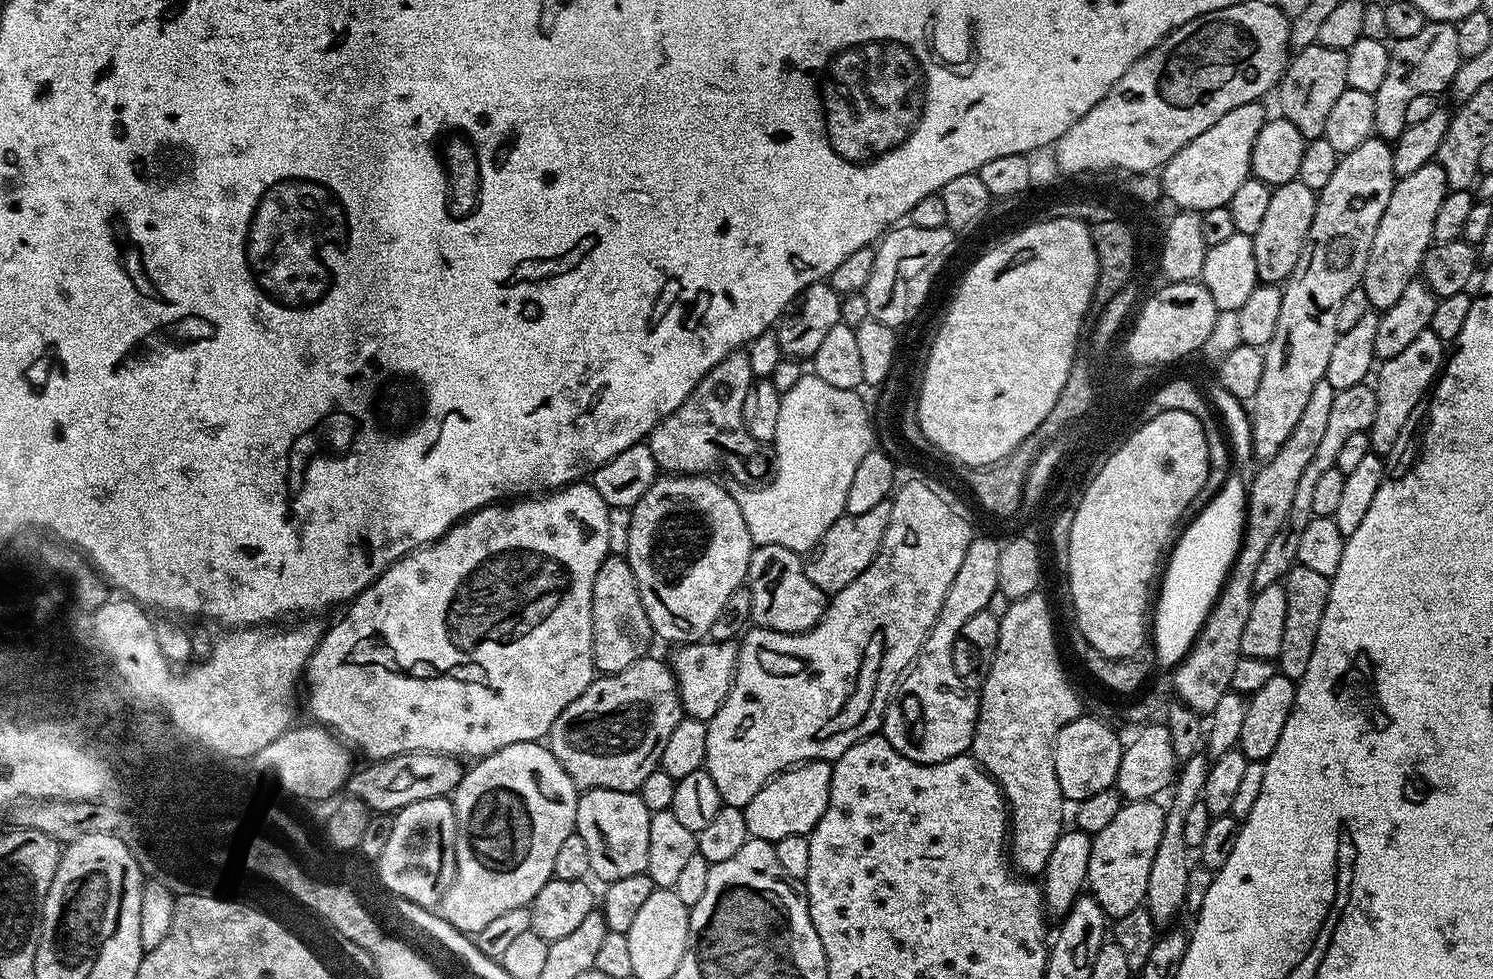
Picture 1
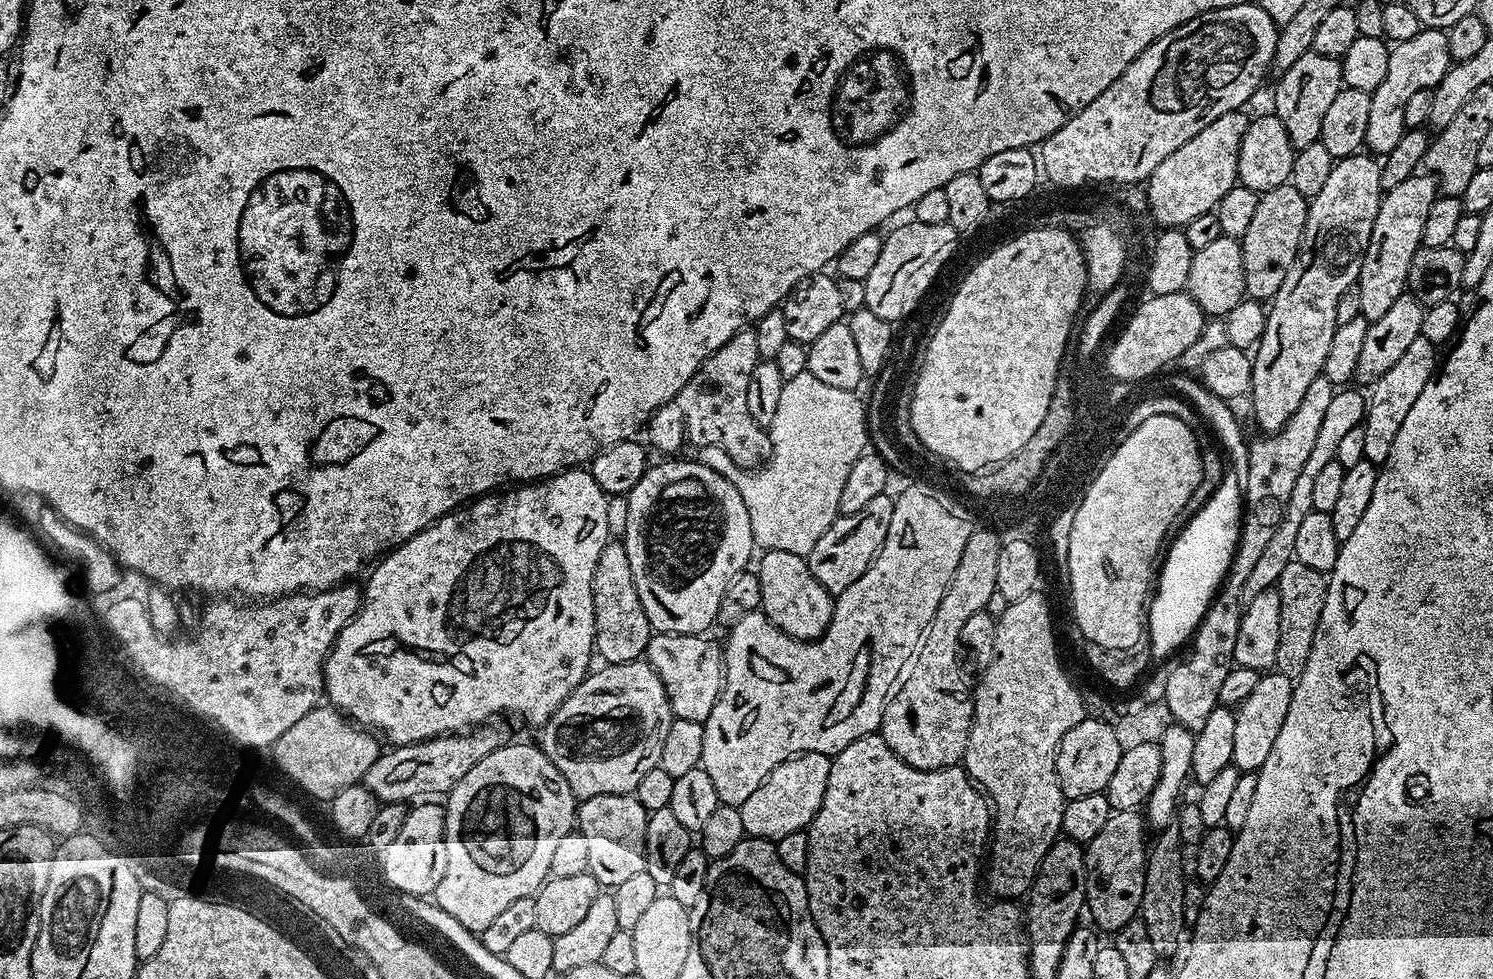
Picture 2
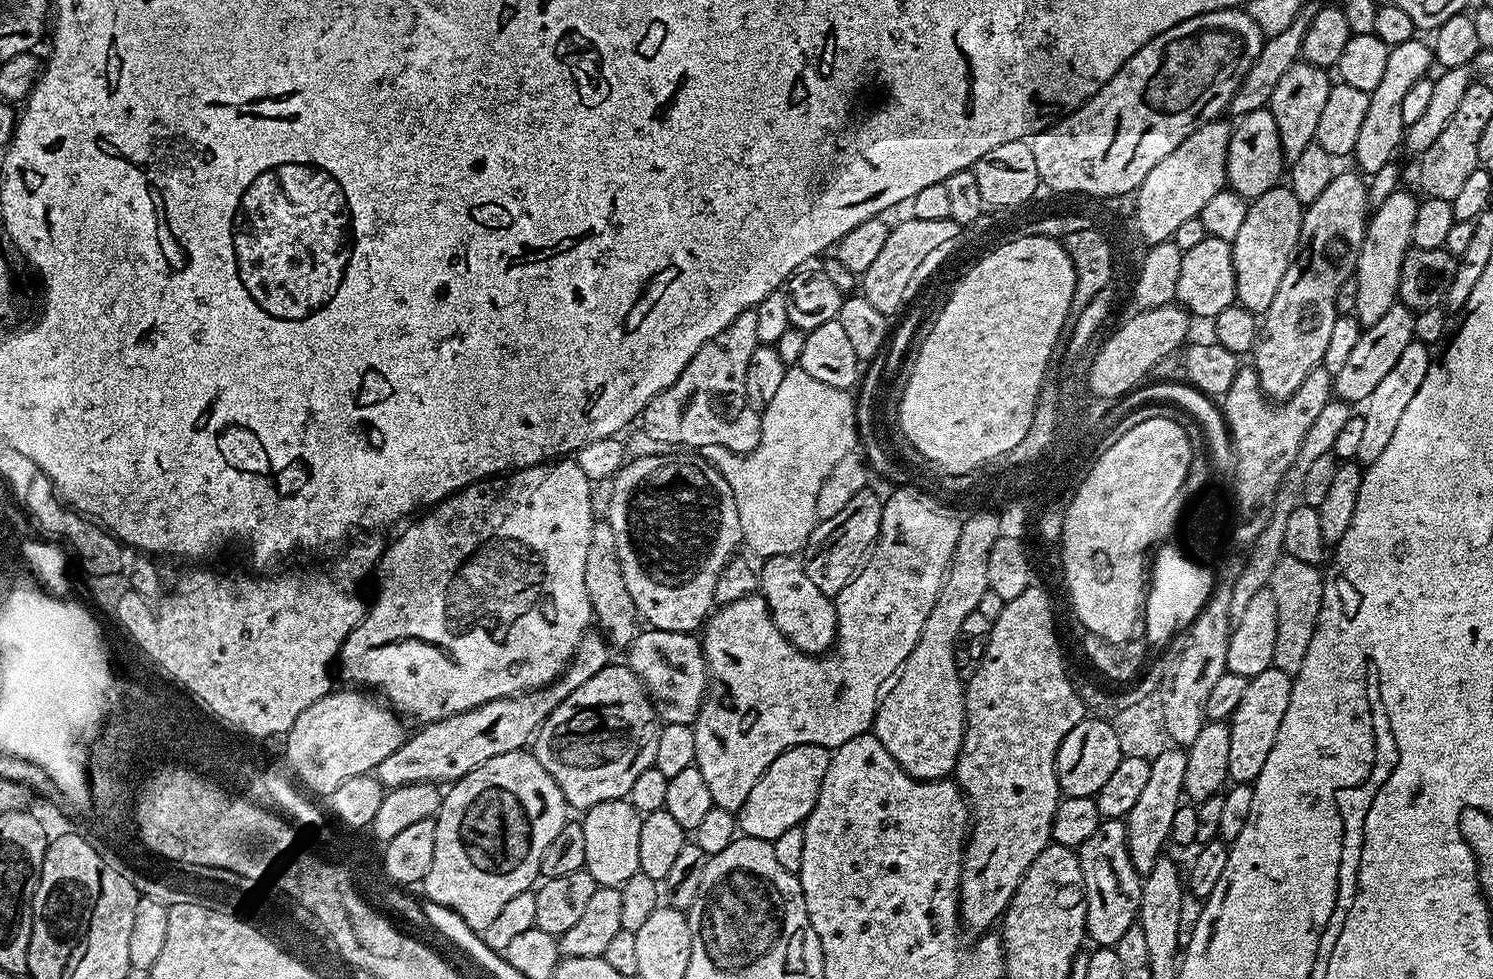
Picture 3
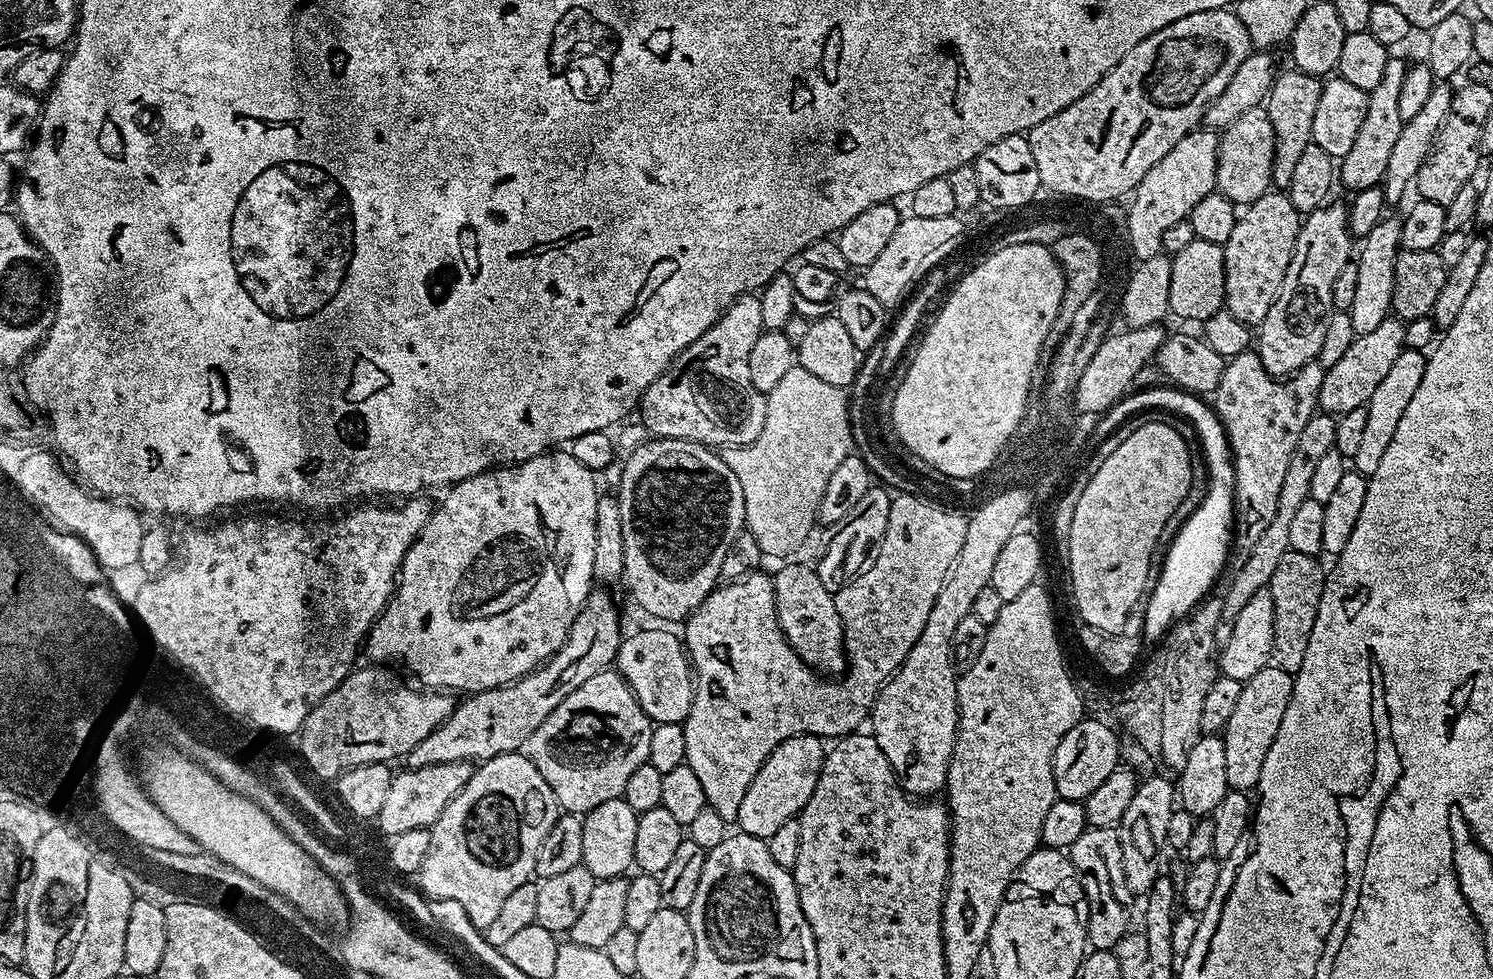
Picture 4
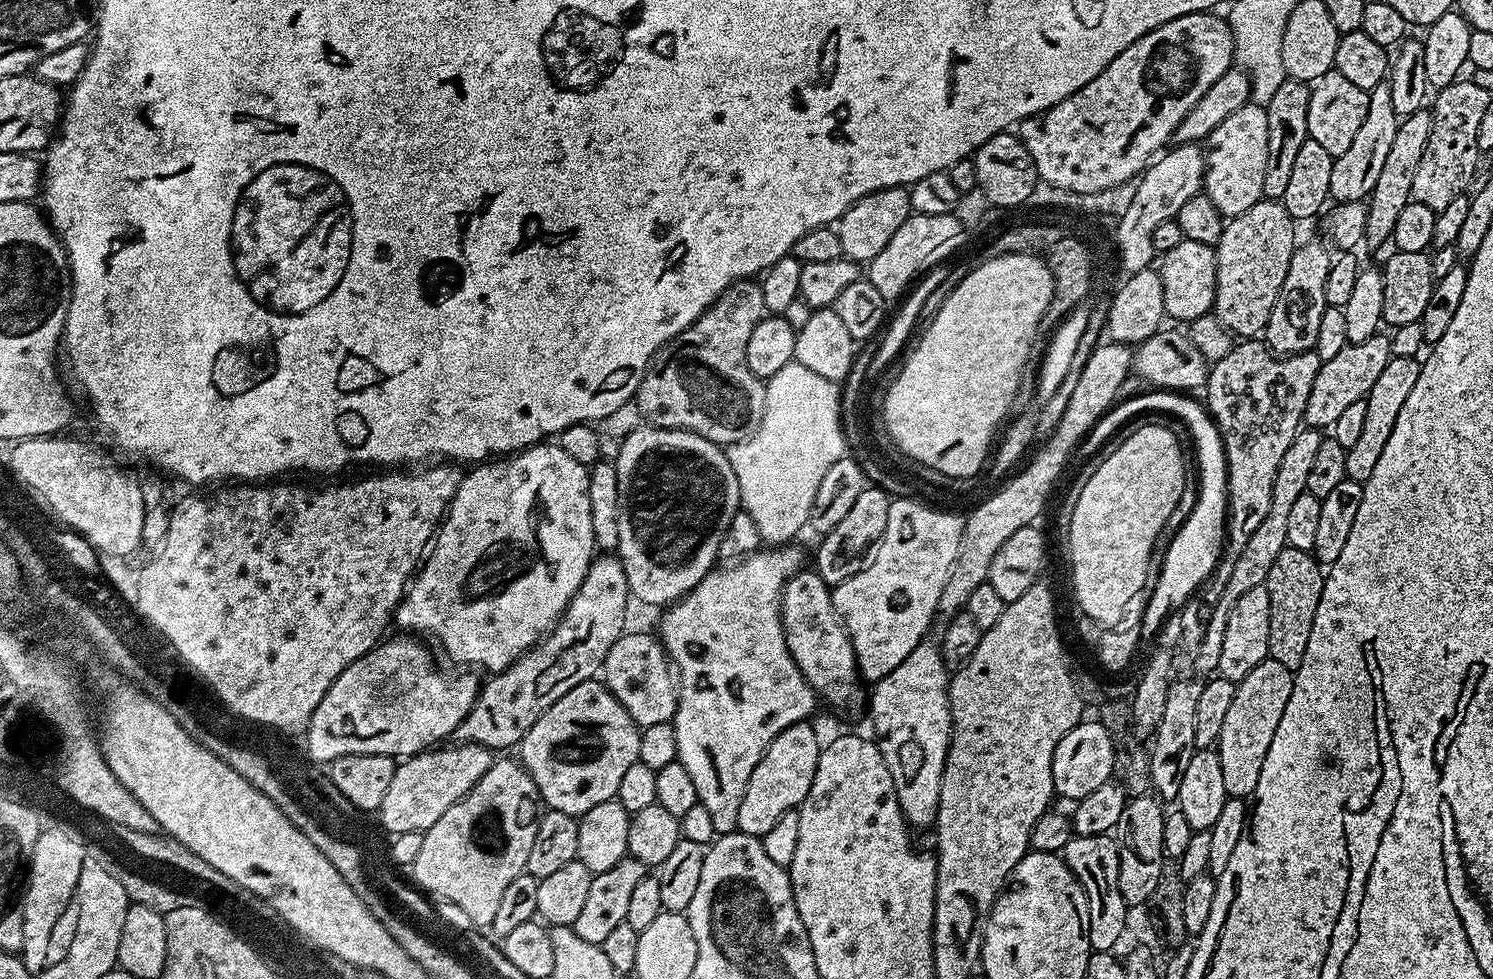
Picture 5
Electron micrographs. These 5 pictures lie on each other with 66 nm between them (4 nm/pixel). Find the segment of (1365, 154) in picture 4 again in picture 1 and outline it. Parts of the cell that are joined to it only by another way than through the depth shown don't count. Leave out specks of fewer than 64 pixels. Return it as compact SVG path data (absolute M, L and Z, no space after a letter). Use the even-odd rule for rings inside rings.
M1452 22L1425 23L1414 38L1402 38L1391 45L1388 57L1390 66L1386 66L1386 79L1374 93L1375 135L1381 140L1394 142L1406 126L1406 106L1418 94L1436 96L1451 85L1454 74L1460 69L1462 57L1458 48L1458 28Z

